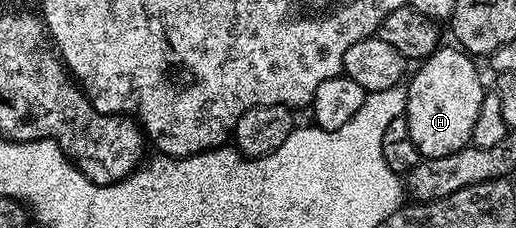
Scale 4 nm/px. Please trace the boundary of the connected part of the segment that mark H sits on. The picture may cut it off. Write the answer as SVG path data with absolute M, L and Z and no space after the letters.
M438 47L434 53L424 58L413 78L407 81L405 95L405 112L403 114L407 127L411 131L411 139L415 147L420 151L422 158L442 157L458 153L472 142L475 131L475 119L479 119L479 111L483 107L483 99L487 92L487 86L481 82L481 73L477 70L478 62L470 54L460 47L445 49Z

